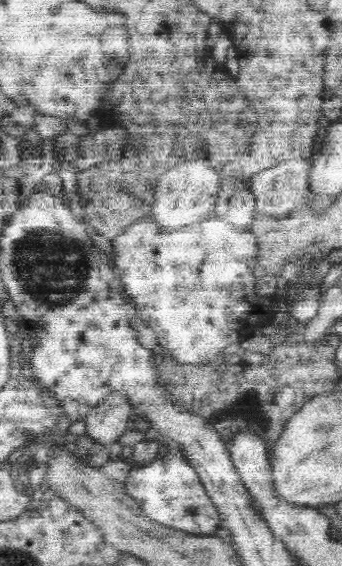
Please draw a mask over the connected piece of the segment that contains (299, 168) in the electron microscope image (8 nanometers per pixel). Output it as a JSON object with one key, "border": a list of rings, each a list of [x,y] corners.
{"border":[[[292,156],[272,168],[253,174],[250,178],[251,189],[257,196],[257,210],[272,216],[282,216],[309,205],[311,202],[309,170],[313,167],[312,162],[314,158],[311,156]]]}

